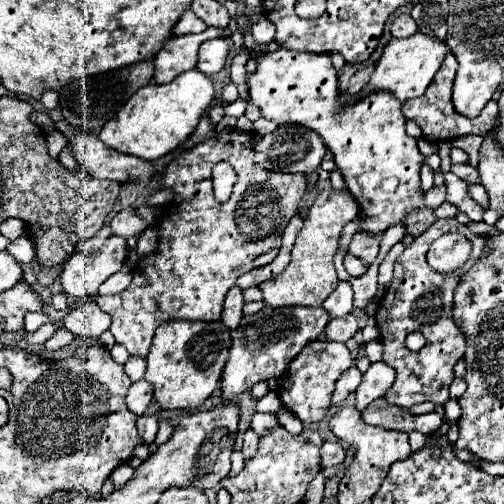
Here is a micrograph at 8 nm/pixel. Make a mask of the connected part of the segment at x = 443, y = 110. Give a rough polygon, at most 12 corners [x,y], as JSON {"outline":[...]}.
{"outline":[[455,64],[443,66],[421,98],[403,104],[425,140],[485,136],[499,116],[491,100],[479,118],[455,112],[451,86]]}

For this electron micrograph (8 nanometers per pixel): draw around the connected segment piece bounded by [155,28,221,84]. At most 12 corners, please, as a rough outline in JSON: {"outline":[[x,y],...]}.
{"outline":[[221,30],[171,38],[155,56],[155,82],[193,70],[201,42]]}

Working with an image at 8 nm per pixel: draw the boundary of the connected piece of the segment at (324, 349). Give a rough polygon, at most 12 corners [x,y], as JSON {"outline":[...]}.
{"outline":[[315,340],[289,364],[277,394],[319,424],[353,364],[345,344]]}

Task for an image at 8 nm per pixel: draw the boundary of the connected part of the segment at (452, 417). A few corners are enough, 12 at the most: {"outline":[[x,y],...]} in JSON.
{"outline":[[453,398],[447,400],[443,418],[447,424],[457,424],[461,406]]}

